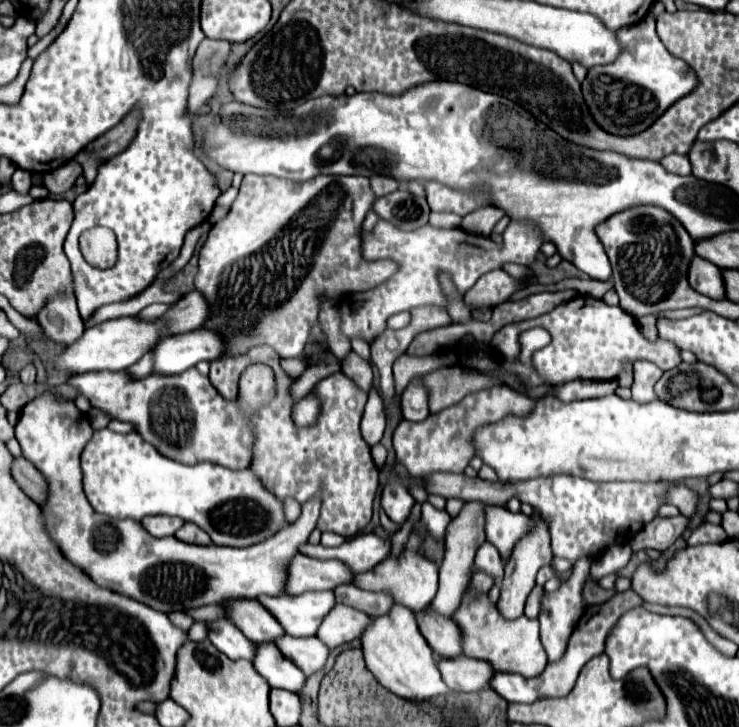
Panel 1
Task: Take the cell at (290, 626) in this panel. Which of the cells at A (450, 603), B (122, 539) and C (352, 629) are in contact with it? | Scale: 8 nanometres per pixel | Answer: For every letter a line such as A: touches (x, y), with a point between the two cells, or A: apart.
A: apart
B: touches (269, 594)
C: touches (322, 617)

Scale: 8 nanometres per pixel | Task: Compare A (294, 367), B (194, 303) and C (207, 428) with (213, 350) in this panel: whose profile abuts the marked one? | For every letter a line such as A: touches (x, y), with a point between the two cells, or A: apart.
A: apart
B: touches (186, 331)
C: touches (174, 374)

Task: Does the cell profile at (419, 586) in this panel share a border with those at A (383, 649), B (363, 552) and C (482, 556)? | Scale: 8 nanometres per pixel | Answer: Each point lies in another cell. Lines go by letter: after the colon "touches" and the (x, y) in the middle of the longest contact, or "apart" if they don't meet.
A: touches (405, 607)
B: touches (374, 567)
C: apart

